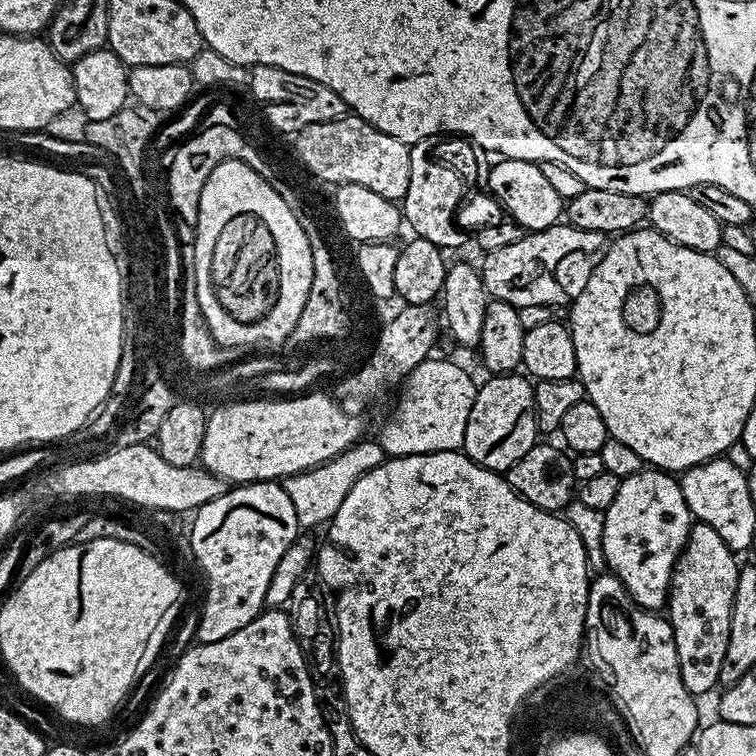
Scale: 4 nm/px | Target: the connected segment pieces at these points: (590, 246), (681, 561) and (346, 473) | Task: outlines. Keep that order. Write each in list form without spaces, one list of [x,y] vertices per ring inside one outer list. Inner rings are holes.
[[[557,222],[541,232],[521,235],[518,242],[487,253],[483,259],[484,289],[489,297],[510,302],[521,310],[567,305],[590,282],[590,274],[606,247],[602,232],[587,232],[567,222]]]
[[[699,522],[693,523],[686,546],[676,559],[672,571],[672,587],[668,589],[668,603],[666,605],[666,619],[672,623],[674,642],[678,650],[678,662],[682,670],[682,682],[686,690],[697,698],[703,698],[712,687],[720,684],[722,658],[726,654],[726,646],[730,638],[730,614],[734,606],[734,590],[738,586],[738,574],[741,565],[736,564],[737,553],[731,552],[718,538],[718,533],[709,526]]]
[[[361,438],[346,450],[342,450],[342,454],[318,466],[308,468],[305,472],[284,477],[282,483],[286,490],[286,498],[290,498],[290,503],[294,505],[294,514],[298,518],[301,529],[312,530],[308,528],[316,528],[319,524],[324,526],[332,521],[334,514],[338,514],[338,506],[342,506],[346,494],[354,490],[354,482],[370,474],[370,470],[383,464],[385,459],[384,448],[379,439]]]

